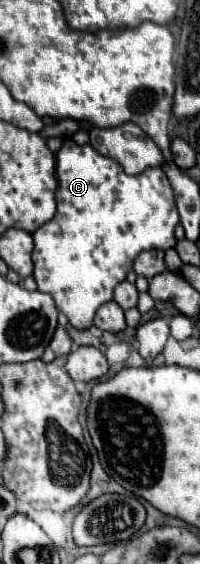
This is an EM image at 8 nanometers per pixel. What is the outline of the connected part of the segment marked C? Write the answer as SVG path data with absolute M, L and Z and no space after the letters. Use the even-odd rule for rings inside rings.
M66 139L60 147L60 151L56 153L56 179L58 179L58 189L56 189L56 203L58 203L58 209L56 209L56 215L44 223L42 227L38 227L34 233L32 233L32 239L34 239L34 251L32 251L32 261L34 261L34 279L36 279L36 285L38 285L38 291L42 293L48 293L54 297L56 301L56 307L60 313L64 313L70 321L72 327L76 329L88 329L94 325L94 315L98 311L98 307L102 303L108 303L114 299L114 287L118 283L122 283L126 279L126 273L132 269L132 263L136 259L138 253L142 251L148 251L148 249L172 249L176 245L176 239L174 239L174 227L180 223L178 219L178 211L176 211L176 205L174 205L174 195L172 195L172 187L170 187L170 181L168 177L164 175L164 171L160 167L154 167L154 169L146 169L142 171L140 175L126 175L122 171L122 167L118 165L118 161L110 159L110 157L104 157L100 155L92 145L76 145L72 139Z

